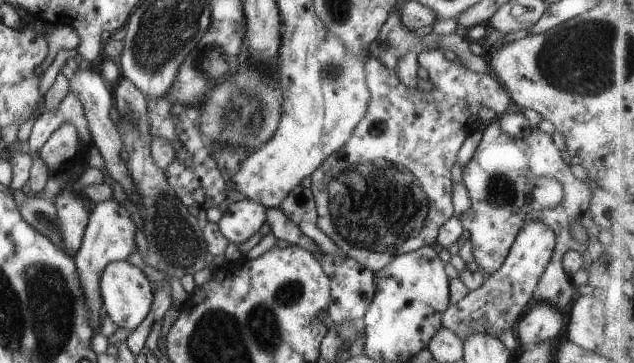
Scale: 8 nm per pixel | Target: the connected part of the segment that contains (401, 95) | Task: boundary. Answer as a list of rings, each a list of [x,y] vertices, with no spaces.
[[[442,49],[422,51],[418,54],[418,62],[421,67],[424,67],[428,71],[429,81],[435,85],[435,90],[431,91],[431,93],[424,92],[419,88],[409,88],[399,81],[394,69],[388,69],[385,65],[382,65],[379,58],[373,59],[367,56],[364,68],[371,97],[366,114],[359,120],[357,127],[343,144],[343,147],[340,147],[338,151],[327,156],[327,159],[324,159],[323,163],[320,163],[319,167],[310,175],[312,179],[310,188],[316,203],[319,229],[333,240],[333,243],[339,247],[345,257],[353,258],[372,272],[384,268],[395,256],[419,249],[427,244],[436,246],[436,237],[438,236],[439,228],[453,215],[453,203],[451,202],[453,179],[451,179],[451,167],[453,167],[453,163],[456,161],[460,145],[471,132],[478,129],[478,123],[481,121],[478,117],[480,109],[483,109],[483,107],[493,109],[497,117],[500,117],[507,113],[507,109],[511,105],[511,95],[509,95],[508,91],[502,86],[495,75],[488,74],[487,72],[473,72],[461,63],[455,64],[452,61],[448,61]]]

